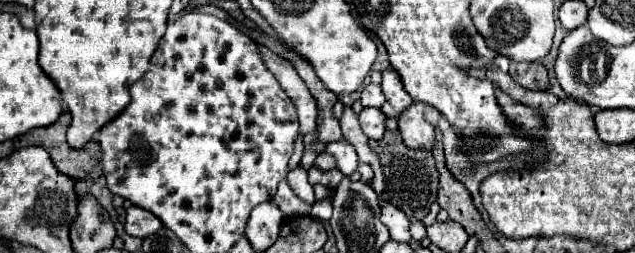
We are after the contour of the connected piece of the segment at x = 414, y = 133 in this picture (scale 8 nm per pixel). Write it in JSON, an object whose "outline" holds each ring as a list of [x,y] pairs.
{"outline":[[[412,103],[398,117],[398,131],[412,149],[432,149],[434,145],[434,127],[426,121],[422,103]]]}

